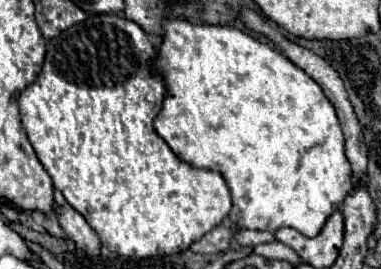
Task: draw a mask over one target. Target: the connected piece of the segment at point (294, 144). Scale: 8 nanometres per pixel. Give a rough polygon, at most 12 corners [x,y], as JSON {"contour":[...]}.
{"contour":[[164,23],[156,133],[238,229],[316,237],[334,105],[236,27]]}

